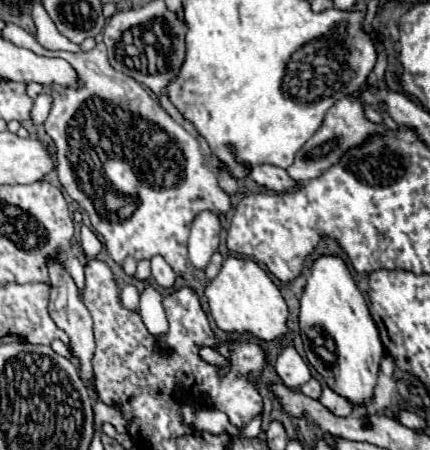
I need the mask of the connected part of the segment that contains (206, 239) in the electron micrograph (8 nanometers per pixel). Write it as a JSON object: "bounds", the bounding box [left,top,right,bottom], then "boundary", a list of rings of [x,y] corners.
{"bounds":[189,210,221,268],"boundary":[[[203,210],[193,218],[191,236],[189,236],[189,260],[195,268],[207,268],[211,254],[219,246],[221,222],[219,214]]]}

